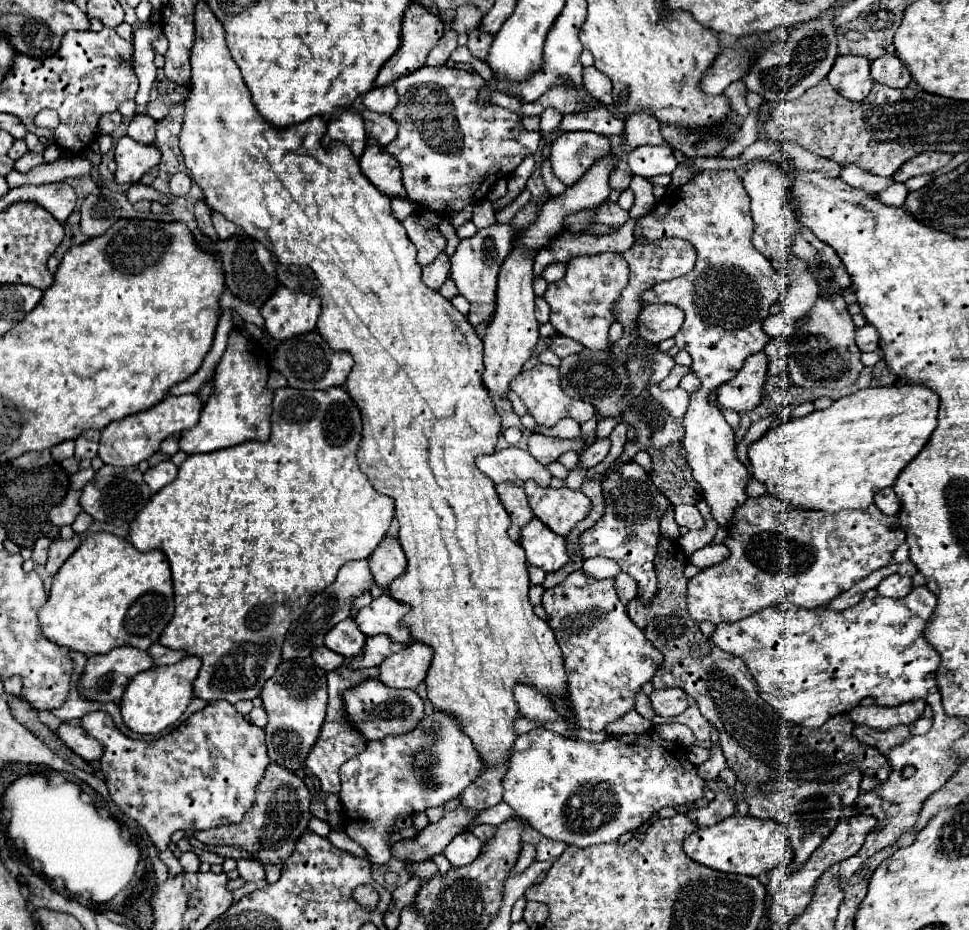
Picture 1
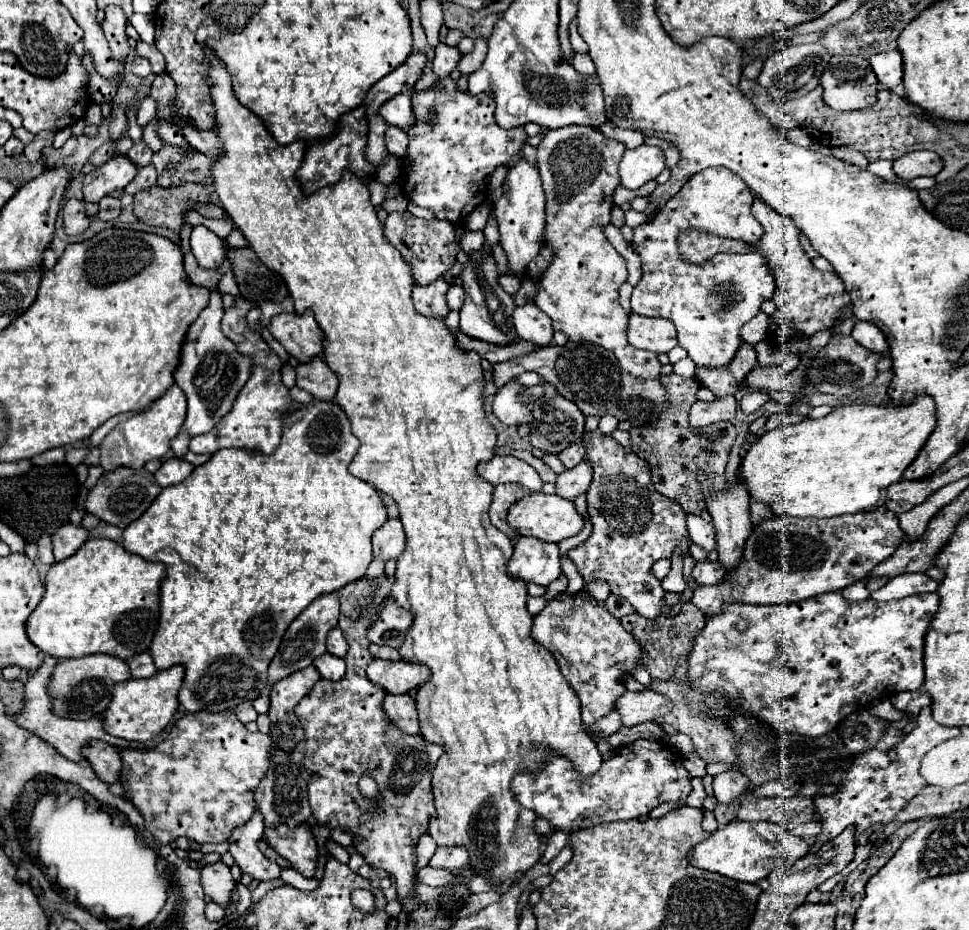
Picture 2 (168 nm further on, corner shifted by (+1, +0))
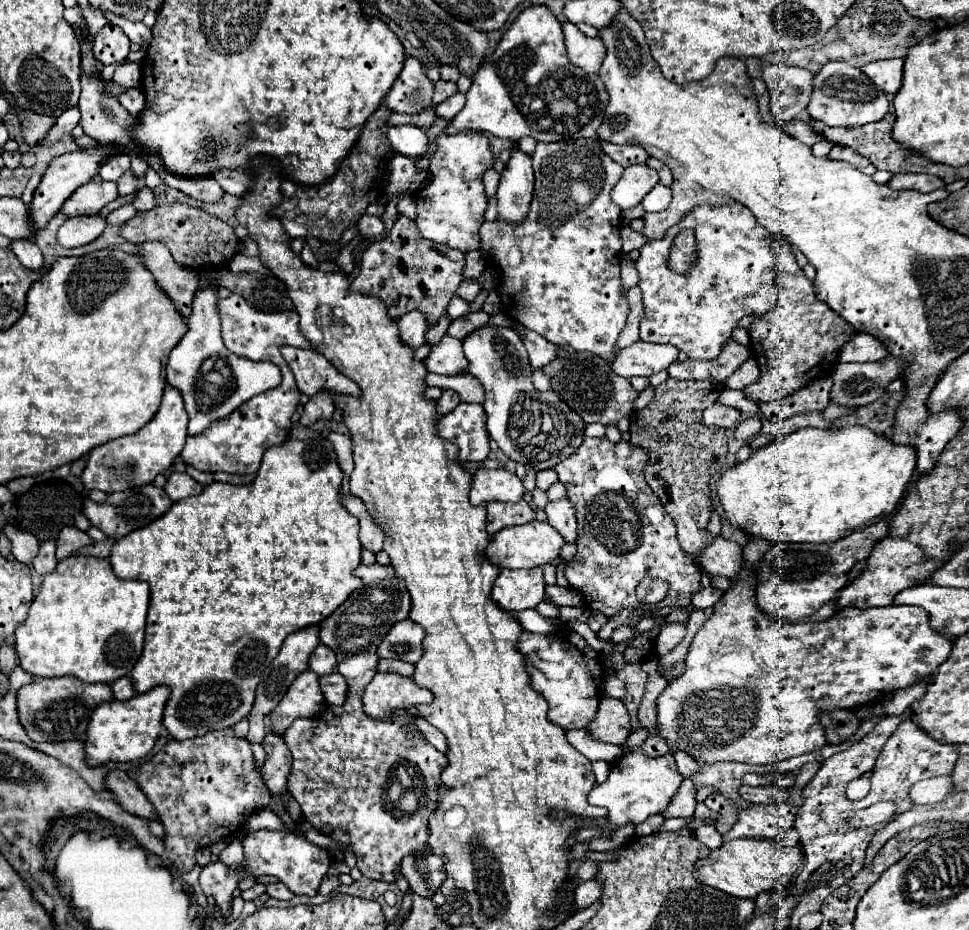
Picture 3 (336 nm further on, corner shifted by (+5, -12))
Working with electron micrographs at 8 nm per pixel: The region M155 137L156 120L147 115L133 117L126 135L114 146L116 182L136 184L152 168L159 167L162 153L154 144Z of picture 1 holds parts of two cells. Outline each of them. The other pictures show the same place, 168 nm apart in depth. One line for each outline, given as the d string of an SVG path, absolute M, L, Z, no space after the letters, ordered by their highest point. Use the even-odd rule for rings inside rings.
M136 115L127 128L126 136L140 143L151 144L155 142L156 120L147 115Z
M125 135L114 148L114 160L117 162L114 180L120 184L136 184L152 168L159 167L162 153L154 143L140 143Z

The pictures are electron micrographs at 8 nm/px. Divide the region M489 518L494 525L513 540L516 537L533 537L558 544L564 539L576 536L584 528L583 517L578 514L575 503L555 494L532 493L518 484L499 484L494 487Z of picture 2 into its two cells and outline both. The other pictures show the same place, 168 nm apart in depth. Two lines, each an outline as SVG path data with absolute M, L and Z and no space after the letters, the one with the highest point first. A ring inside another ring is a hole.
M507 483L495 486L489 508L490 521L508 537L516 540L518 536L516 531L506 521L508 511L513 504L520 501L521 497L532 494L531 490L518 484Z
M542 491L521 497L520 501L510 507L506 521L519 537L530 536L553 544L576 536L585 525L583 517L576 511L573 501L561 498L556 493L543 494Z

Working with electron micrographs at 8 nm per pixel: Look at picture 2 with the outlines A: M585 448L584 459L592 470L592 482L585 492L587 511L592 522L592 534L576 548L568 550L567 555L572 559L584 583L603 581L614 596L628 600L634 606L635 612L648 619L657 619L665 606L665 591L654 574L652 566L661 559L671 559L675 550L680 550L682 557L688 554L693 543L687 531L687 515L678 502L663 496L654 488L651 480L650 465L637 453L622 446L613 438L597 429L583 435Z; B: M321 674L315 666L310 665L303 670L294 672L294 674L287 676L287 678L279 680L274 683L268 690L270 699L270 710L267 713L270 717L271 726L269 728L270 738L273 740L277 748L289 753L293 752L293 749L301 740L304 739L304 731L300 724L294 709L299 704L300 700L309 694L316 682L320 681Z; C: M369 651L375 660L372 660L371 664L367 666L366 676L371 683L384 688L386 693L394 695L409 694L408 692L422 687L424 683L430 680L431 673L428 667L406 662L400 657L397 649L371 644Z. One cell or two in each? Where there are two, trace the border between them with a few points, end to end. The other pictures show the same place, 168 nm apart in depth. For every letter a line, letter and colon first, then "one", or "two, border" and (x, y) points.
A: one
B: one
C: two, border (375, 659), (389, 659), (402, 659)

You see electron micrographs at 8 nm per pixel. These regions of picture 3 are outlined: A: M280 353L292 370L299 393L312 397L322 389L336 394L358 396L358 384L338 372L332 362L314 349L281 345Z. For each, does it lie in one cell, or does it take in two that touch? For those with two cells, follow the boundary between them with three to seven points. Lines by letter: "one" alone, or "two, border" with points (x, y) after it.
A: one

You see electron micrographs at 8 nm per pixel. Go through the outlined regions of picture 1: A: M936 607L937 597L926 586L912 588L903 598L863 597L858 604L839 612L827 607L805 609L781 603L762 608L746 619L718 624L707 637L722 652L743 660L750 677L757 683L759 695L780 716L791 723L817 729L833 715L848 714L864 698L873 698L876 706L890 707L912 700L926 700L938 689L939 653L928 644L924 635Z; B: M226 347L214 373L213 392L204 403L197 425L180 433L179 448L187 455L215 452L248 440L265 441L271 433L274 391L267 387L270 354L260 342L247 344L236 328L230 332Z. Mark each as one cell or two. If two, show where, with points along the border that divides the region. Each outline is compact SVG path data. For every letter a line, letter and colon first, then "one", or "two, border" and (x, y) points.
A: one
B: one

